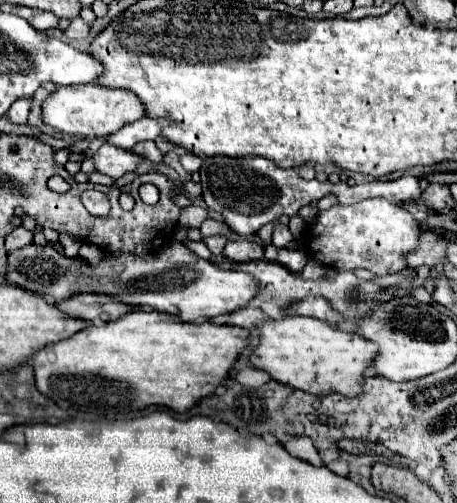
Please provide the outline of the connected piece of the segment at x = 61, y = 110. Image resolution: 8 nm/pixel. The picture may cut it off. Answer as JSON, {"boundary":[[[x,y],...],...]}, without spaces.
{"boundary":[[[96,83],[74,85],[74,87],[58,87],[42,105],[44,123],[80,137],[106,137],[116,133],[128,123],[134,123],[146,115],[142,101],[126,89],[110,89]]]}

